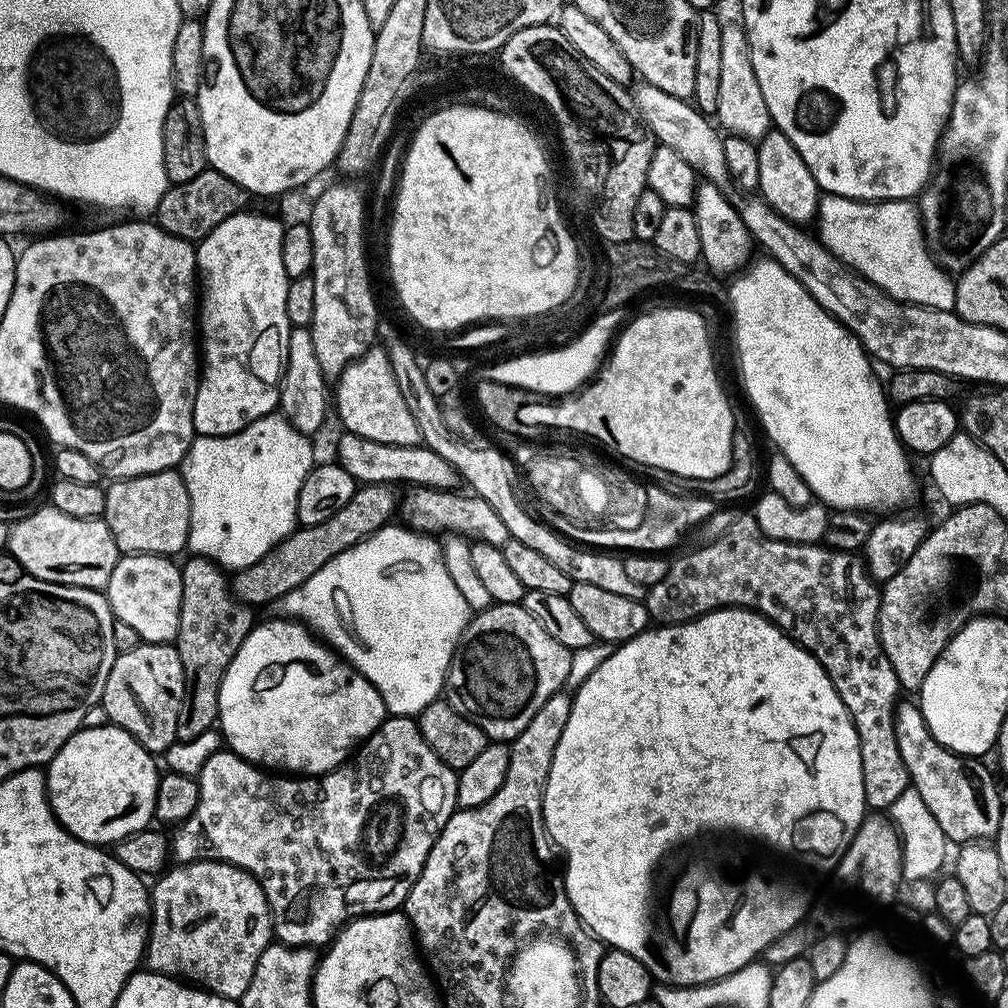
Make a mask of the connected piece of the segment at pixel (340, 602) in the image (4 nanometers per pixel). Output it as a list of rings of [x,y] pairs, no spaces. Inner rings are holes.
[[[407,526],[392,527],[379,528],[372,536],[367,536],[362,542],[350,546],[350,550],[338,554],[338,558],[330,558],[330,562],[326,562],[326,566],[322,566],[322,570],[318,570],[318,574],[314,574],[314,578],[306,578],[306,582],[301,588],[295,588],[287,592],[279,600],[278,608],[284,611],[281,613],[285,617],[311,629],[323,643],[343,656],[352,667],[357,668],[382,694],[382,702],[386,706],[388,716],[416,718],[419,717],[422,710],[426,710],[426,706],[430,706],[430,702],[441,699],[444,691],[444,680],[448,677],[448,667],[452,661],[452,656],[456,653],[456,644],[464,633],[465,626],[471,620],[472,611],[469,603],[466,602],[466,598],[462,594],[458,594],[454,581],[450,579],[450,574],[446,574],[444,556],[440,552],[439,543],[431,535],[417,532]]]

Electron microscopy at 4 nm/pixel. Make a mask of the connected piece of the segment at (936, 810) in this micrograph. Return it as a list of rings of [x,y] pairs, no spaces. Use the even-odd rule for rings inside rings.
[[[901,699],[896,705],[894,732],[898,734],[898,750],[902,753],[902,762],[906,762],[911,787],[922,794],[922,802],[926,802],[930,814],[938,818],[938,826],[942,826],[949,841],[961,845],[995,837],[1002,801],[991,770],[983,759],[959,756],[942,746],[942,742],[930,734],[919,703],[912,701],[911,704],[907,699]]]

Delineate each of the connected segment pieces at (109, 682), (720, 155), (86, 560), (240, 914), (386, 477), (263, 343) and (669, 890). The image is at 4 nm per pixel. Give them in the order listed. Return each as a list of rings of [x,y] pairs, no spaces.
[[[141,642],[134,650],[126,650],[117,655],[114,666],[110,670],[110,678],[106,678],[104,693],[100,699],[102,709],[109,721],[116,724],[126,734],[130,734],[142,747],[153,754],[163,754],[171,744],[177,743],[178,710],[182,710],[184,697],[184,675],[182,674],[182,658],[178,654],[175,643],[150,644]]]
[[[643,82],[635,85],[634,99],[641,118],[663,147],[676,151],[707,183],[721,186],[729,183],[721,133],[709,117],[699,112],[695,104],[682,98],[674,98],[674,94],[666,94],[666,90],[658,90],[658,86]]]
[[[51,506],[40,508],[12,524],[7,551],[34,578],[97,590],[107,589],[110,574],[114,574],[114,566],[122,555],[103,518],[70,518],[70,514],[62,514],[62,510]]]
[[[209,858],[169,867],[153,884],[156,885],[150,888],[150,935],[143,959],[147,971],[183,978],[215,996],[239,1002],[246,994],[246,986],[250,986],[250,978],[254,978],[262,950],[274,940],[272,911],[260,883],[238,866]]]
[[[347,430],[341,433],[340,441],[336,444],[335,463],[340,464],[342,470],[346,470],[346,474],[350,474],[360,484],[404,484],[403,486],[441,490],[457,487],[458,477],[450,462],[421,443],[414,446],[390,446],[386,442],[374,442],[374,438],[362,438]]]
[[[235,212],[226,222],[218,222],[210,234],[196,244],[196,266],[198,280],[202,285],[202,303],[198,308],[198,344],[202,349],[202,375],[196,387],[194,398],[194,430],[196,436],[229,436],[241,432],[250,422],[263,416],[271,416],[277,411],[280,402],[280,383],[284,377],[284,364],[288,360],[288,339],[292,333],[292,324],[286,314],[286,290],[290,277],[286,274],[286,266],[282,266],[282,238],[285,225],[279,224],[272,216],[263,216],[260,212]]]
[[[717,608],[717,609],[716,609],[716,611],[715,611],[715,612],[708,612],[708,613],[707,613],[707,614],[706,614],[706,615],[705,615],[705,616],[697,616],[697,617],[696,617],[696,619],[694,619],[694,620],[686,620],[686,621],[684,621],[684,623],[682,623],[682,624],[665,624],[665,625],[663,625],[663,626],[652,626],[652,627],[649,627],[649,629],[648,629],[648,631],[647,631],[647,632],[643,632],[643,633],[642,633],[642,634],[638,634],[638,635],[637,635],[637,636],[635,636],[635,637],[634,637],[634,638],[630,638],[630,639],[629,639],[629,640],[627,640],[627,642],[626,642],[626,643],[625,643],[625,644],[621,644],[621,645],[619,645],[619,646],[616,646],[616,647],[613,647],[613,648],[612,648],[612,649],[611,649],[611,651],[609,651],[609,652],[612,652],[612,653],[610,653],[610,654],[609,654],[609,656],[608,656],[608,657],[606,657],[606,658],[605,658],[605,660],[604,660],[604,661],[602,661],[602,662],[601,662],[601,664],[600,664],[600,665],[598,665],[598,666],[597,666],[597,668],[596,668],[596,669],[594,669],[594,670],[593,670],[593,672],[592,672],[592,673],[590,673],[590,674],[589,674],[589,676],[588,676],[588,677],[586,677],[586,678],[585,678],[585,680],[584,680],[584,681],[582,681],[582,682],[581,682],[581,684],[580,684],[580,689],[578,689],[578,690],[577,690],[577,692],[574,692],[574,695],[573,695],[573,696],[572,696],[572,709],[571,709],[571,710],[570,710],[570,718],[569,718],[569,719],[568,719],[568,720],[567,720],[567,721],[566,721],[566,730],[562,730],[562,738],[561,738],[561,739],[560,739],[560,741],[558,741],[558,750],[554,750],[554,762],[553,762],[553,763],[552,763],[552,765],[551,765],[551,766],[550,766],[550,774],[549,774],[549,775],[548,775],[548,781],[547,781],[547,782],[546,782],[546,786],[545,786],[545,787],[544,787],[544,828],[545,828],[545,830],[547,830],[547,831],[548,831],[548,839],[549,839],[549,840],[551,840],[551,841],[552,841],[552,843],[553,843],[553,845],[555,845],[555,847],[556,847],[556,848],[557,848],[557,849],[560,849],[560,848],[564,848],[564,856],[563,856],[563,852],[562,852],[562,864],[563,864],[563,868],[562,868],[562,875],[563,875],[563,878],[564,878],[564,889],[565,889],[565,890],[566,890],[566,894],[567,894],[567,895],[568,895],[568,897],[569,897],[569,898],[570,898],[570,902],[571,902],[571,903],[572,903],[572,905],[573,905],[573,906],[574,906],[574,910],[575,910],[575,911],[576,911],[576,917],[578,917],[578,918],[579,918],[579,920],[580,920],[580,922],[581,922],[581,924],[583,924],[583,925],[584,925],[584,927],[585,927],[585,928],[587,928],[587,929],[588,929],[588,931],[589,931],[589,932],[591,932],[591,933],[592,933],[592,935],[593,935],[593,936],[595,936],[595,937],[596,937],[596,938],[597,938],[597,939],[599,939],[599,940],[600,940],[600,941],[601,941],[601,942],[603,942],[603,943],[604,943],[604,944],[605,944],[605,945],[607,945],[607,947],[608,947],[608,948],[609,948],[609,949],[616,949],[616,950],[618,950],[618,951],[625,951],[625,952],[626,952],[626,954],[630,954],[630,955],[633,955],[633,956],[634,956],[634,958],[636,958],[636,959],[637,959],[637,960],[639,960],[639,961],[640,961],[640,962],[642,962],[642,966],[644,966],[644,967],[645,967],[645,968],[646,968],[646,970],[647,970],[647,971],[648,971],[648,972],[649,972],[649,974],[650,974],[650,975],[651,975],[651,976],[652,976],[652,978],[653,978],[653,981],[656,981],[656,982],[659,982],[659,983],[662,983],[662,984],[674,984],[674,985],[677,985],[677,986],[679,986],[679,985],[682,985],[682,984],[709,984],[709,983],[710,983],[710,982],[714,982],[714,981],[715,981],[715,980],[721,980],[721,979],[722,979],[722,978],[726,978],[726,977],[727,977],[727,976],[729,976],[729,975],[730,975],[730,974],[734,974],[734,973],[735,973],[735,972],[737,972],[737,971],[738,971],[738,970],[742,970],[742,969],[743,969],[743,968],[748,968],[748,967],[749,967],[749,965],[751,965],[751,963],[750,963],[750,962],[751,962],[751,960],[752,960],[752,959],[754,959],[754,958],[755,958],[755,956],[756,956],[756,959],[757,959],[757,957],[759,957],[759,956],[760,956],[760,955],[761,955],[761,954],[762,954],[762,953],[763,953],[763,952],[764,952],[764,951],[765,951],[765,950],[766,950],[766,946],[770,946],[770,942],[774,942],[774,938],[778,938],[778,934],[786,934],[786,930],[790,930],[790,929],[791,929],[791,928],[792,928],[792,927],[793,927],[793,926],[794,926],[794,925],[796,925],[796,924],[799,924],[799,923],[801,923],[801,921],[803,921],[803,920],[804,920],[804,919],[805,919],[805,918],[804,918],[804,917],[803,917],[803,916],[804,916],[804,911],[806,911],[806,910],[807,910],[807,908],[808,908],[808,895],[810,895],[810,894],[811,894],[811,892],[812,892],[812,879],[814,879],[814,878],[815,878],[815,876],[820,876],[820,875],[822,875],[822,874],[823,874],[823,872],[825,872],[825,874],[828,874],[828,873],[831,873],[831,872],[832,872],[832,871],[833,871],[833,869],[835,869],[835,866],[836,866],[836,863],[838,863],[838,861],[840,861],[840,859],[841,859],[841,858],[842,858],[842,854],[843,854],[843,853],[844,853],[844,851],[846,851],[846,850],[847,850],[847,849],[848,849],[848,847],[849,847],[849,846],[850,846],[850,842],[851,842],[851,841],[852,841],[852,839],[853,839],[853,838],[854,838],[854,834],[855,834],[855,833],[856,833],[856,831],[857,831],[857,830],[859,830],[859,829],[860,829],[860,823],[862,823],[862,821],[864,821],[864,819],[865,819],[865,818],[866,818],[866,805],[865,805],[865,803],[864,803],[864,791],[863,791],[863,790],[862,790],[862,754],[861,754],[861,753],[860,753],[860,747],[859,747],[859,746],[858,746],[858,734],[857,734],[857,733],[856,733],[856,731],[855,731],[855,730],[854,730],[854,722],[853,722],[853,721],[852,721],[852,719],[851,719],[851,718],[850,718],[850,714],[849,714],[849,713],[848,713],[848,711],[847,711],[847,710],[846,710],[846,706],[845,706],[845,705],[844,705],[844,703],[843,703],[843,702],[842,702],[842,698],[838,698],[838,690],[834,690],[834,686],[833,686],[833,685],[832,685],[832,683],[831,683],[831,682],[830,682],[830,678],[829,678],[829,677],[828,677],[828,675],[827,675],[827,674],[826,674],[826,670],[825,670],[825,669],[824,669],[824,668],[823,668],[823,666],[821,666],[821,665],[820,665],[820,663],[818,663],[818,662],[817,662],[817,661],[816,661],[816,659],[814,659],[814,658],[813,658],[813,657],[812,657],[812,656],[811,656],[811,655],[810,655],[810,653],[809,653],[809,652],[807,652],[807,651],[806,651],[806,650],[805,650],[805,649],[804,649],[804,647],[802,647],[802,645],[801,645],[801,644],[796,644],[796,643],[794,643],[794,642],[793,642],[793,641],[792,641],[792,639],[790,639],[790,637],[789,637],[789,636],[788,636],[788,635],[787,635],[787,634],[786,634],[786,633],[785,633],[785,632],[783,632],[783,631],[782,631],[782,629],[780,629],[780,627],[779,627],[779,626],[777,626],[777,624],[771,624],[771,623],[770,623],[770,621],[769,621],[769,620],[768,620],[768,619],[767,619],[767,618],[766,618],[766,617],[765,617],[765,616],[762,616],[762,615],[760,615],[760,613],[759,613],[759,612],[757,612],[757,611],[755,611],[755,610],[753,610],[753,609],[750,609],[750,608]]]

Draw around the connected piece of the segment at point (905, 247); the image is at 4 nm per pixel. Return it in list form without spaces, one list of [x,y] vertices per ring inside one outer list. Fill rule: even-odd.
[[[824,194],[814,224],[820,227],[820,243],[886,294],[906,304],[921,304],[947,312],[955,309],[956,280],[929,254],[928,241],[920,224],[920,209],[912,200],[873,202]]]

